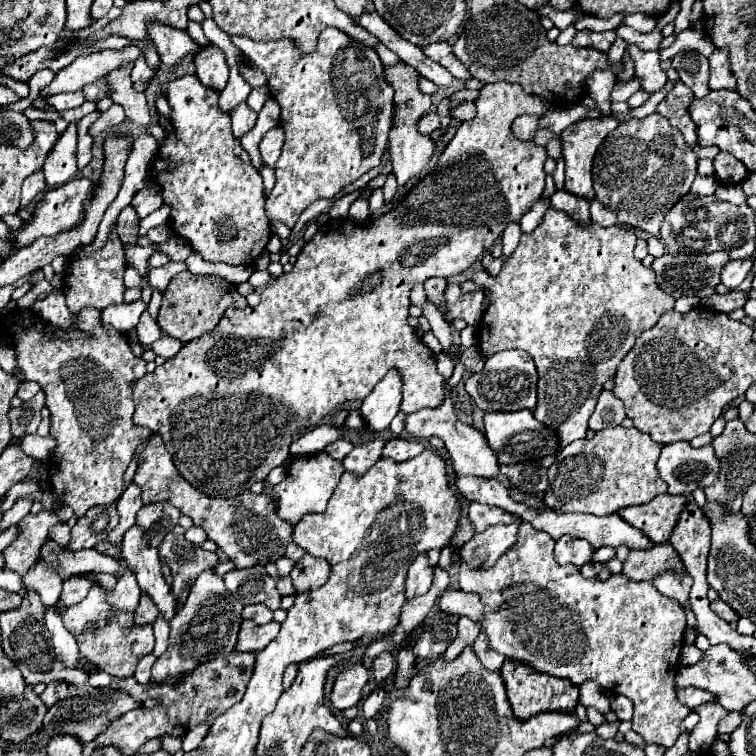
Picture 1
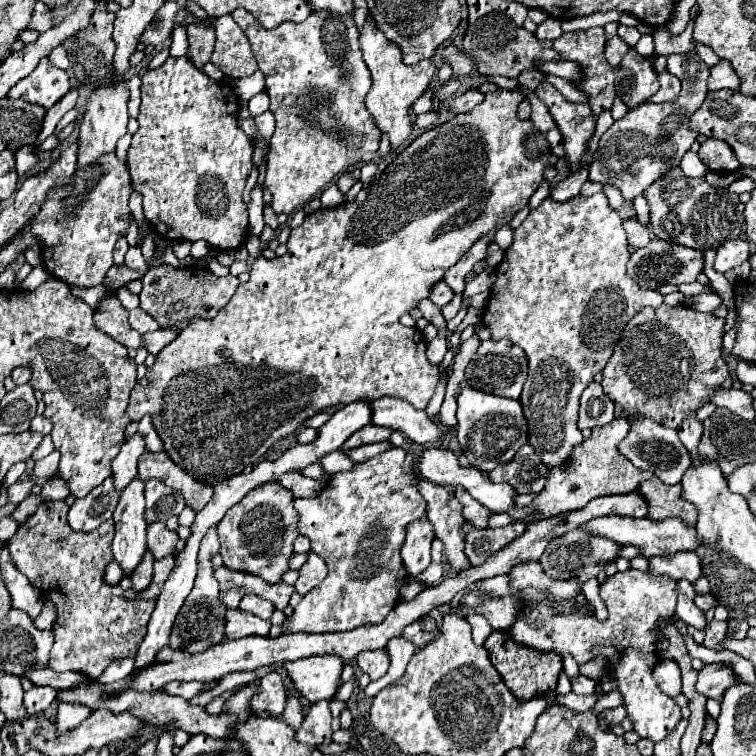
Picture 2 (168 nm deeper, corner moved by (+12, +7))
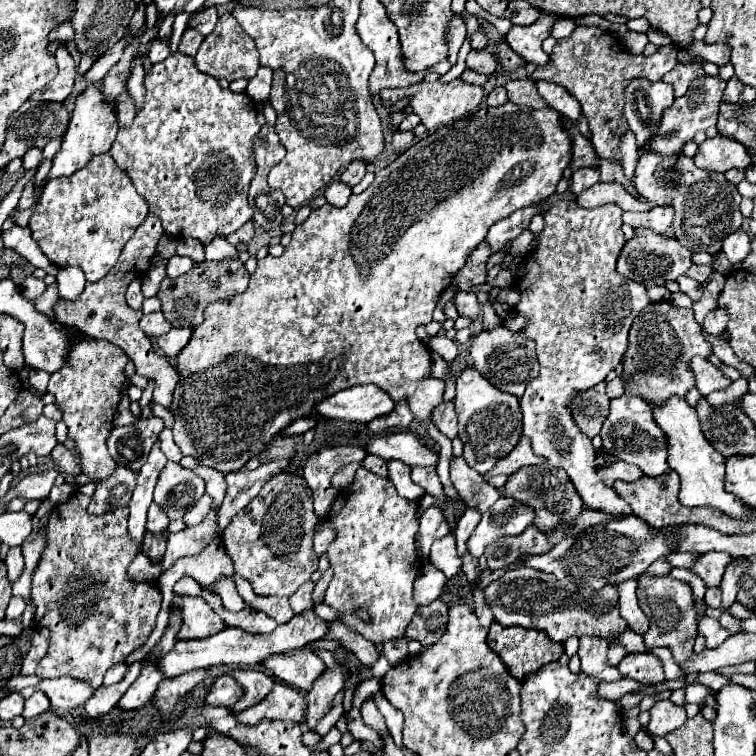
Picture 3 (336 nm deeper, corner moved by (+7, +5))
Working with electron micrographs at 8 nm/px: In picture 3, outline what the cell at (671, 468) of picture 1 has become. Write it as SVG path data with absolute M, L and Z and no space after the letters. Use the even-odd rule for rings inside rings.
M623 393L621 397L611 399L609 415L601 427L601 439L603 439L605 451L609 451L611 455L619 457L625 463L637 465L643 471L643 475L657 477L657 475L663 475L665 471L669 471L669 465L665 461L665 457L667 457L665 435L653 421L649 403L645 403L641 397Z

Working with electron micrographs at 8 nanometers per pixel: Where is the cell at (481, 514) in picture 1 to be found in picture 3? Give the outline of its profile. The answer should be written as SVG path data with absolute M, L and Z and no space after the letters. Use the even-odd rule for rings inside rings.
M451 457L451 481L467 505L477 507L479 513L489 511L499 499L497 489L485 483L483 475L471 469L463 457Z

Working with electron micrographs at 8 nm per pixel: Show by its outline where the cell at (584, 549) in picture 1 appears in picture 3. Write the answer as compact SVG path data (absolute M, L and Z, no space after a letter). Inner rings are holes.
M635 515L623 519L611 519L609 523L593 525L577 535L565 537L549 553L541 557L529 557L527 567L551 573L557 579L573 581L581 587L601 589L607 583L621 583L645 573L653 561L669 557L673 553L673 543L667 543L665 531L649 535L651 529L653 529L651 525L647 525L643 519Z

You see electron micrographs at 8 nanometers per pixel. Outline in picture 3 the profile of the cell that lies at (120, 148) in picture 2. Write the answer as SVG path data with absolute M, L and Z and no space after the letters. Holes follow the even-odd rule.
M125 91L118 96L117 100L119 128L129 127L131 123L133 123L136 114L134 99L127 91Z

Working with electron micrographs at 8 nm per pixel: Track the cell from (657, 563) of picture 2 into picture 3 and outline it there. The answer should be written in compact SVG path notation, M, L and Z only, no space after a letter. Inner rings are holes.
M707 553L707 555L701 555L701 559L691 569L707 583L707 587L719 587L723 571L731 561L733 561L731 555Z

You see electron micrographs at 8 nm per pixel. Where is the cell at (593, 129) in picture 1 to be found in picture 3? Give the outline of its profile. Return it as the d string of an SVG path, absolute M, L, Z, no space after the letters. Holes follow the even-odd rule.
M539 81L537 91L551 109L559 111L563 117L567 117L571 121L579 119L581 107L579 107L577 99L573 99L573 95L569 95L569 91L565 91L565 87L561 87L553 81Z

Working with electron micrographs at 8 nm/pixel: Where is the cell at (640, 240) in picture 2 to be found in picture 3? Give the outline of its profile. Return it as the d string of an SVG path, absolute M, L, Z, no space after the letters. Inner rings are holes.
M661 205L661 207L653 207L649 213L623 213L623 223L631 225L631 227L649 227L655 233L665 235L673 223L673 207L669 205Z

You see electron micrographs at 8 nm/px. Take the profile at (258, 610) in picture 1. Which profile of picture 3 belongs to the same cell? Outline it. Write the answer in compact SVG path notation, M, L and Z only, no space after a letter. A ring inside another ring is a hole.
M233 575L233 577L235 577L235 585L237 585L239 595L243 597L243 601L249 607L267 613L277 623L287 623L293 617L293 609L289 607L289 599L287 597L259 597L259 595L253 593L251 583L247 579L243 579L241 575Z

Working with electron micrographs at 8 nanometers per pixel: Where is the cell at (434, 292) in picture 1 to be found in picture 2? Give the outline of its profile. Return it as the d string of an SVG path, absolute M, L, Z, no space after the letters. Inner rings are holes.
M438 281L438 285L432 285L432 293L430 293L430 301L438 307L444 307L446 303L450 303L454 297L454 293L448 289L448 285L444 281Z

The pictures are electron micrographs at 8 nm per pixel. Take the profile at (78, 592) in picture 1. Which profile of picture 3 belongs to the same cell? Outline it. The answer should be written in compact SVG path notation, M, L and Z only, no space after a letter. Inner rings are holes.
M139 553L129 567L129 575L133 581L157 581L161 575L161 561L153 563L147 555Z

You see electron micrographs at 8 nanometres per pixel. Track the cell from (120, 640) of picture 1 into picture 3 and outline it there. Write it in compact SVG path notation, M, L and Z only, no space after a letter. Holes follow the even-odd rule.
M75 491L71 495L71 499L67 503L61 503L57 507L53 507L51 511L51 517L49 517L49 527L47 527L47 547L41 555L41 561L35 569L35 575L33 575L33 587L31 587L31 601L33 601L33 607L35 607L35 625L37 627L45 627L49 629L49 649L47 649L47 655L39 661L37 665L37 671L35 675L41 677L41 679L49 679L49 677L73 677L73 679L81 679L81 681L87 681L93 689L101 687L103 683L103 675L109 667L117 665L117 663L123 663L123 659L139 649L151 635L153 627L155 627L155 621L157 621L157 613L161 611L161 591L157 589L155 583L135 583L129 575L127 575L127 569L129 565L133 563L133 559L137 557L137 553L141 553L141 547L137 547L137 543L133 543L133 539L129 539L129 531L127 531L127 519L129 519L129 509L127 507L117 507L113 511L107 511L105 515L89 515L87 513L87 505L89 505L89 497L83 495L81 491Z

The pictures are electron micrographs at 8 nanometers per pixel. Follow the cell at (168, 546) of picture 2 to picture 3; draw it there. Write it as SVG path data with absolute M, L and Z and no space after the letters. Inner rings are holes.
M151 503L149 507L149 515L147 515L147 529L151 533L163 533L169 525L167 515L161 511L161 507L157 507L157 503Z

